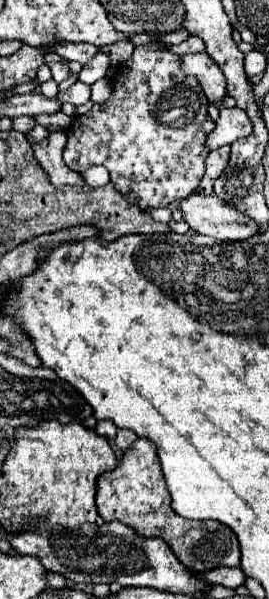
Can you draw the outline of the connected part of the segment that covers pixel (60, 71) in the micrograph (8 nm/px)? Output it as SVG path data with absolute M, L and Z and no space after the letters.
M50 62L48 66L50 66L50 70L52 70L52 78L54 78L56 82L62 82L62 80L66 80L66 78L70 76L68 66L64 66L64 64L60 64L60 62Z

